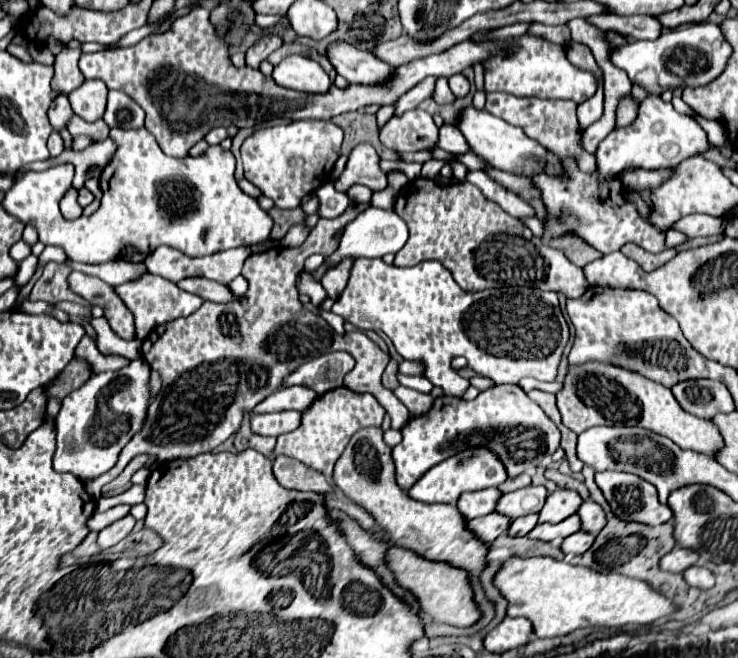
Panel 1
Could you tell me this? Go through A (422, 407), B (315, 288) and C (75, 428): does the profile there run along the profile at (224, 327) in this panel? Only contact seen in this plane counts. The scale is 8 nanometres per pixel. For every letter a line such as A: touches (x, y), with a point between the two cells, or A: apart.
A: touches (404, 405)
B: touches (295, 282)
C: touches (123, 447)

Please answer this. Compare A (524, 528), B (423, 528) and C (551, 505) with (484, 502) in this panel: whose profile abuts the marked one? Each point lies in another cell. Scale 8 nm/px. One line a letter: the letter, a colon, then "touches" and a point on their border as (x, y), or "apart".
A: apart
B: touches (461, 513)
C: apart

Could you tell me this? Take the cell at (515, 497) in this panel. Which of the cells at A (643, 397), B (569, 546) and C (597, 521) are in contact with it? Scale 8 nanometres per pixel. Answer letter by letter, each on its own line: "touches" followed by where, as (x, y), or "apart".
A: apart
B: apart
C: apart

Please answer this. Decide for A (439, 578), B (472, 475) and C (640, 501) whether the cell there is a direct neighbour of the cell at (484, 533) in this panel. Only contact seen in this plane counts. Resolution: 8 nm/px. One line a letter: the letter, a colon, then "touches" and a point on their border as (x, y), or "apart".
A: apart
B: apart
C: apart

